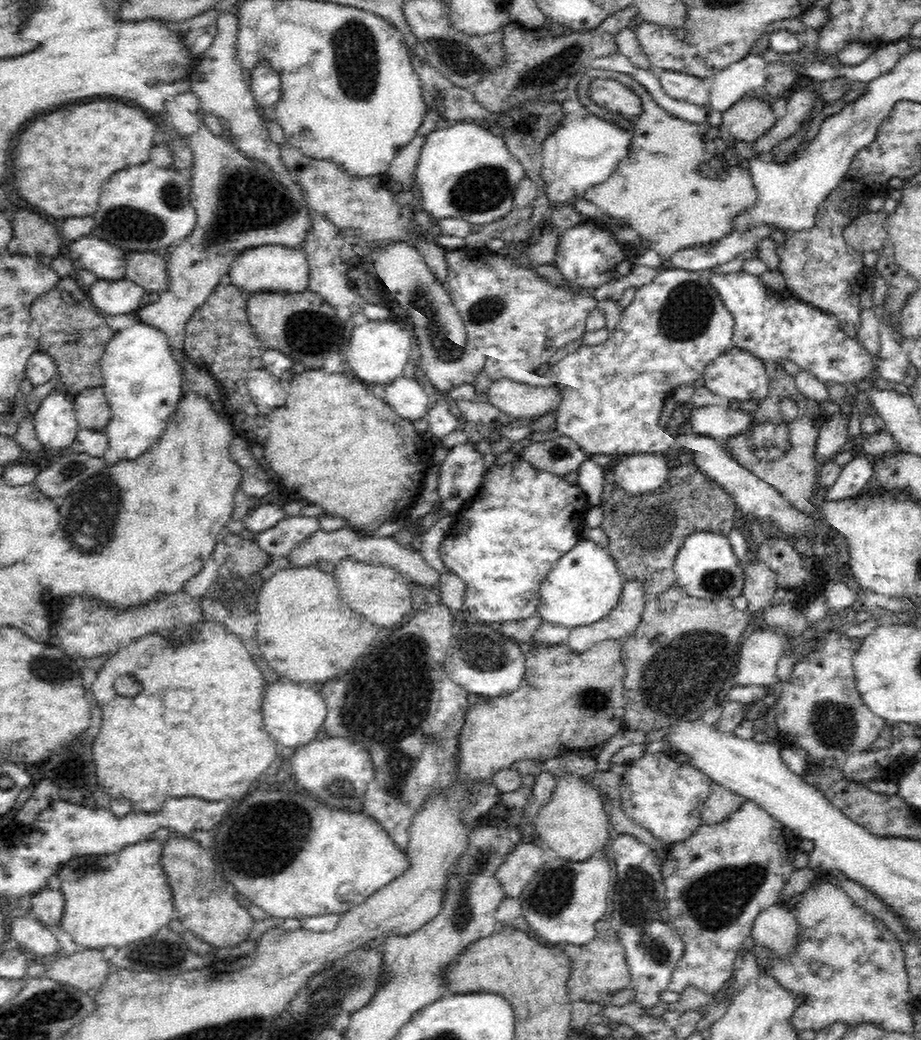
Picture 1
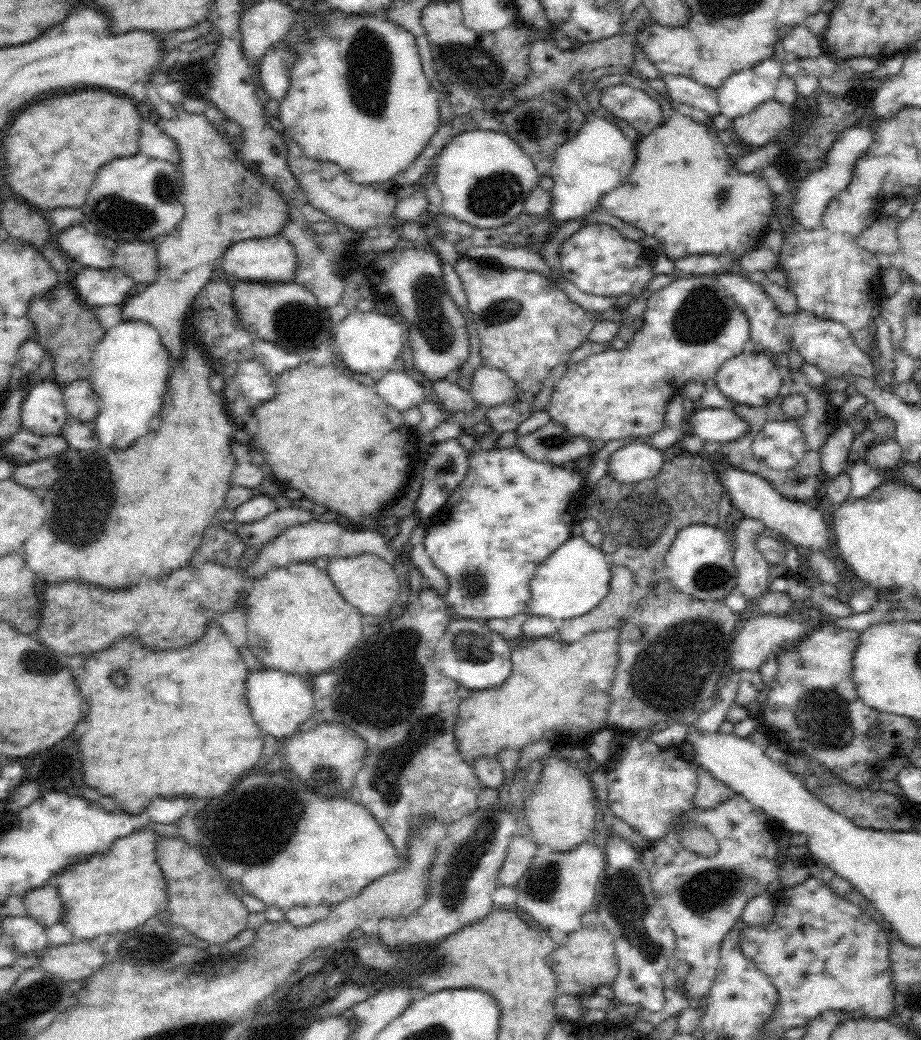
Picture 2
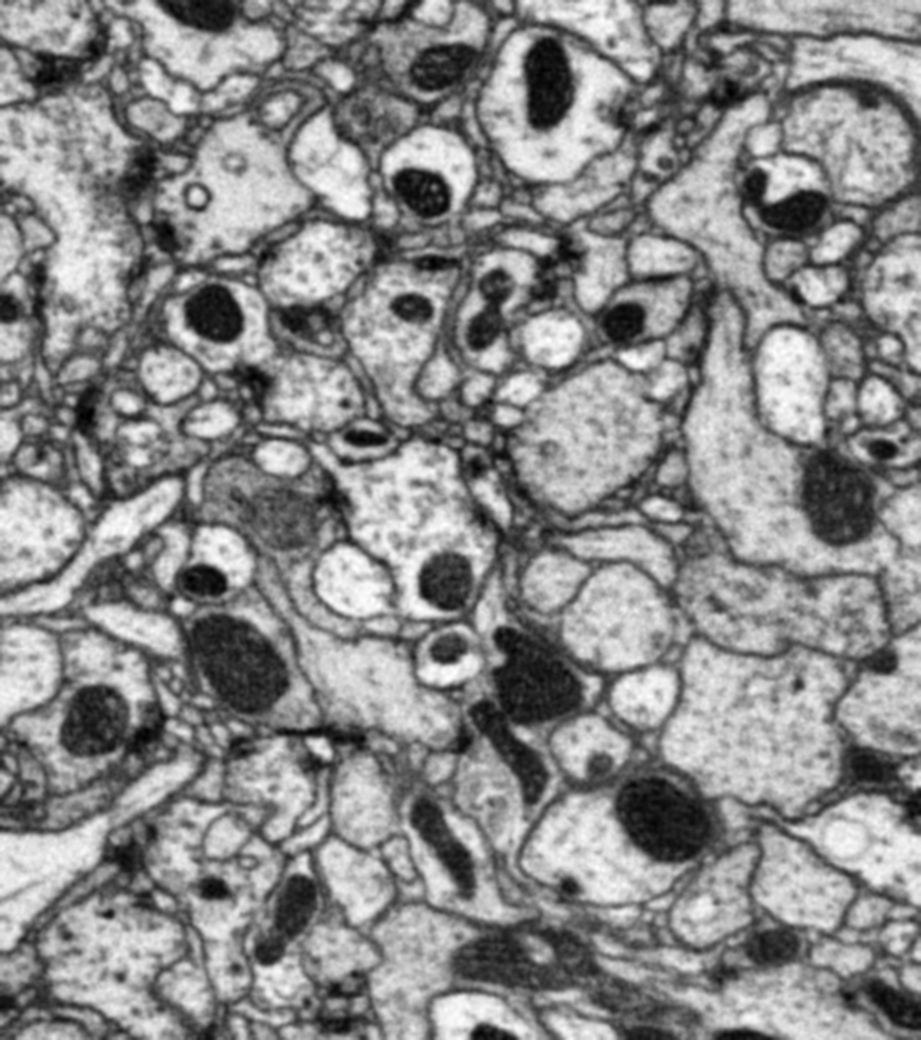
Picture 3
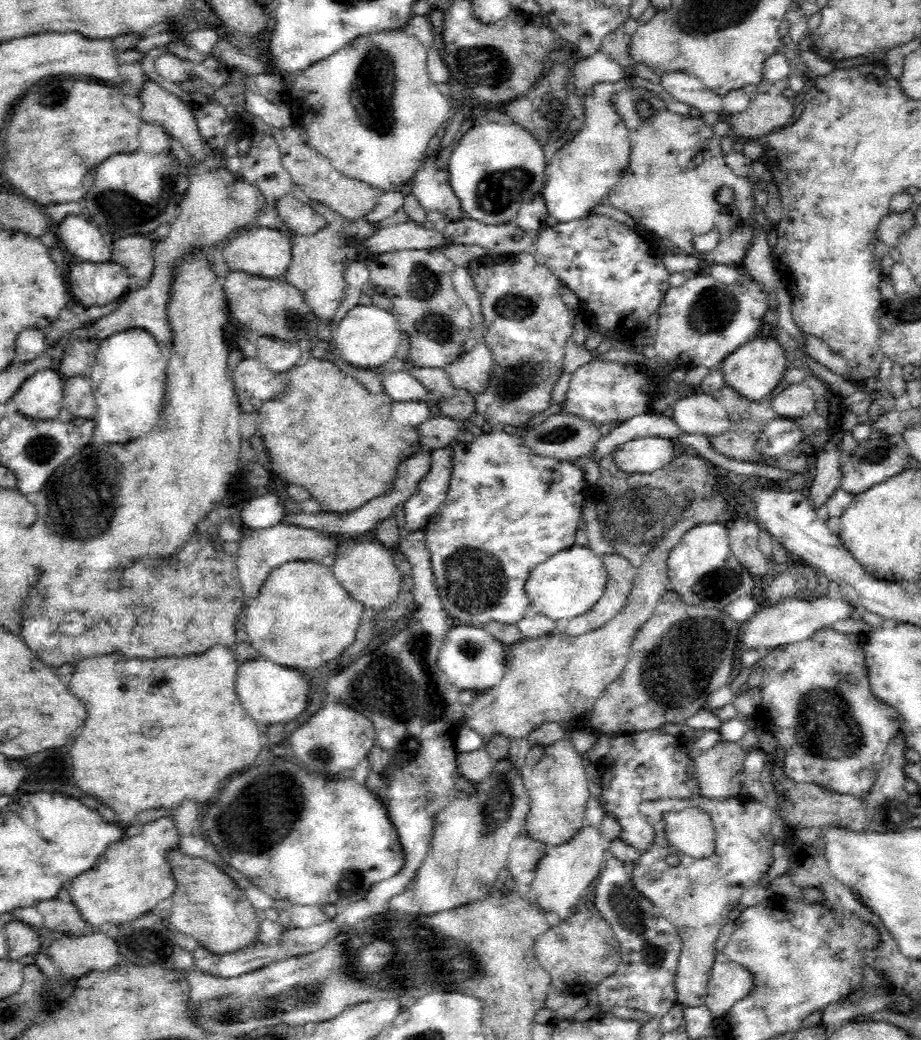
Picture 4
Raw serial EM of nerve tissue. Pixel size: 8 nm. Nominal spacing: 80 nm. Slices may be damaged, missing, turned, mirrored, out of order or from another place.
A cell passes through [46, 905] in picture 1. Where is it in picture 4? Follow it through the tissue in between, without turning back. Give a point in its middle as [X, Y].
[60, 916]

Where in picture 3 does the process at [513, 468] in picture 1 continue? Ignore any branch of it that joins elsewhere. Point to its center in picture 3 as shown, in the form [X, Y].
[411, 511]

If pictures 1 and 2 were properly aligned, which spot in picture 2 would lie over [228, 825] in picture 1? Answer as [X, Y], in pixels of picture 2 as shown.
[218, 818]

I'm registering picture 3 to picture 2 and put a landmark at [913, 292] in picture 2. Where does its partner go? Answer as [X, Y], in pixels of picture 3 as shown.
[7, 292]

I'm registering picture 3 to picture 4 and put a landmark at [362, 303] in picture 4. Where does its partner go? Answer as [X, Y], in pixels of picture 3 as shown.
[558, 303]

